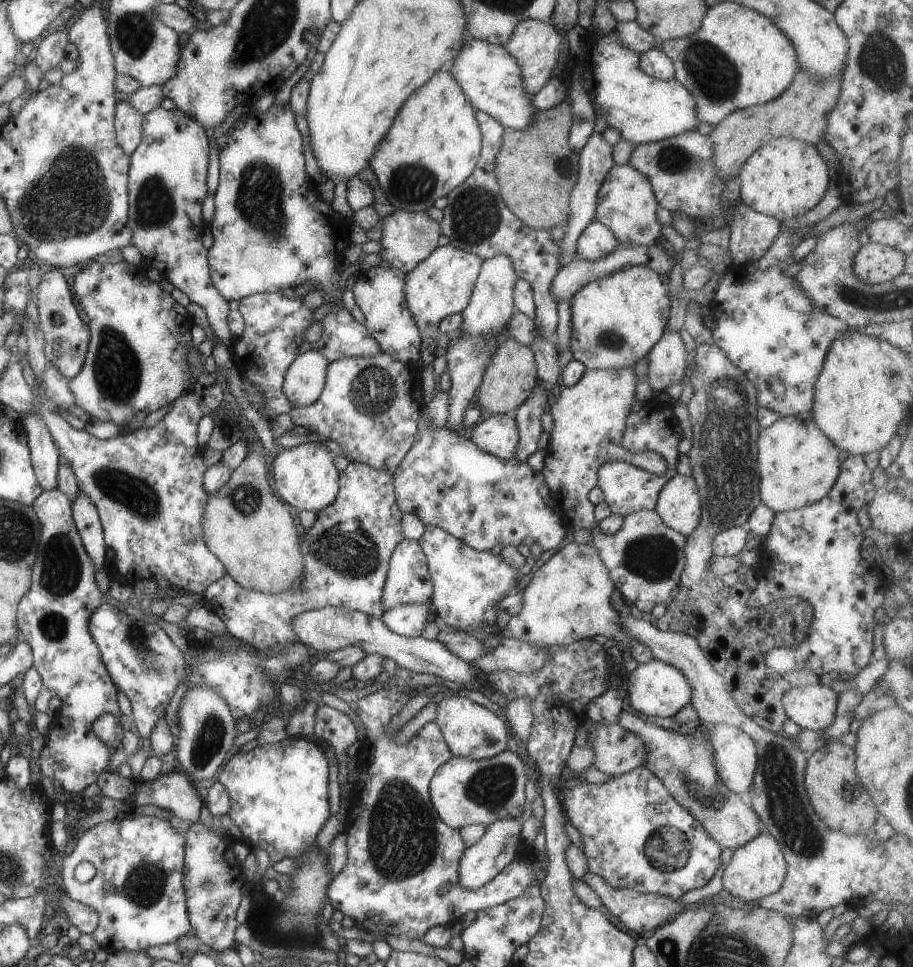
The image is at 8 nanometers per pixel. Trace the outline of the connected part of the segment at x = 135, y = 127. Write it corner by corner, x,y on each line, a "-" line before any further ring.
120,102
115,111
115,138
128,156
140,145
143,134
143,115
128,102

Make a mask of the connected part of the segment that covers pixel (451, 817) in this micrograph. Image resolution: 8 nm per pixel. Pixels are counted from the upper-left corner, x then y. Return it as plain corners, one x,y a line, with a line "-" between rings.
508,750
490,759
453,757
436,770
429,785
434,809
452,829
467,825
491,826
503,819
523,818
527,783
525,760

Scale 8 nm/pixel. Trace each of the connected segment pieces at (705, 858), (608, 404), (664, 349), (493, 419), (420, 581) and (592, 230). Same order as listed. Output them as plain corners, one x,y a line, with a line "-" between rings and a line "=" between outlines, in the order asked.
644,766
617,775
604,784
583,782
568,788
562,796
561,806
566,818
582,837
587,870
600,876
612,889
629,889
680,899
687,892
708,884
721,864
722,848
709,838
703,827
674,801
664,784
=
633,368
613,370
586,369
583,378
572,387
565,387
556,404
550,406
550,414
554,419
552,432
549,434
549,444
545,452
544,476
551,498
555,503
555,510
561,512
560,518
568,530
594,531
597,526
595,506
588,499
589,493
597,486
597,473
606,461
614,461
623,452
620,444
625,432
626,418
632,412
637,377
=
666,331
646,357
652,390
664,392
667,387
687,378
690,358
679,332
=
485,415
467,433
479,450
494,457
509,460
519,444
519,431
513,415
=
402,540
389,561
389,572
383,589
383,608
407,603
424,603
431,599
433,583
427,559
417,541
=
595,220
577,241
576,255
580,261
596,261
615,250
619,243
608,226

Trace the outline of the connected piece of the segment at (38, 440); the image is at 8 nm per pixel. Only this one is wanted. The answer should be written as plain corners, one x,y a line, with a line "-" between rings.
35,409
32,415
22,419
25,428
25,434
28,436
29,448
32,452
33,470
36,472
38,483
43,491
56,489
58,487
58,472
60,469
60,457
58,448
54,445
53,439
50,437
45,423
35,414

